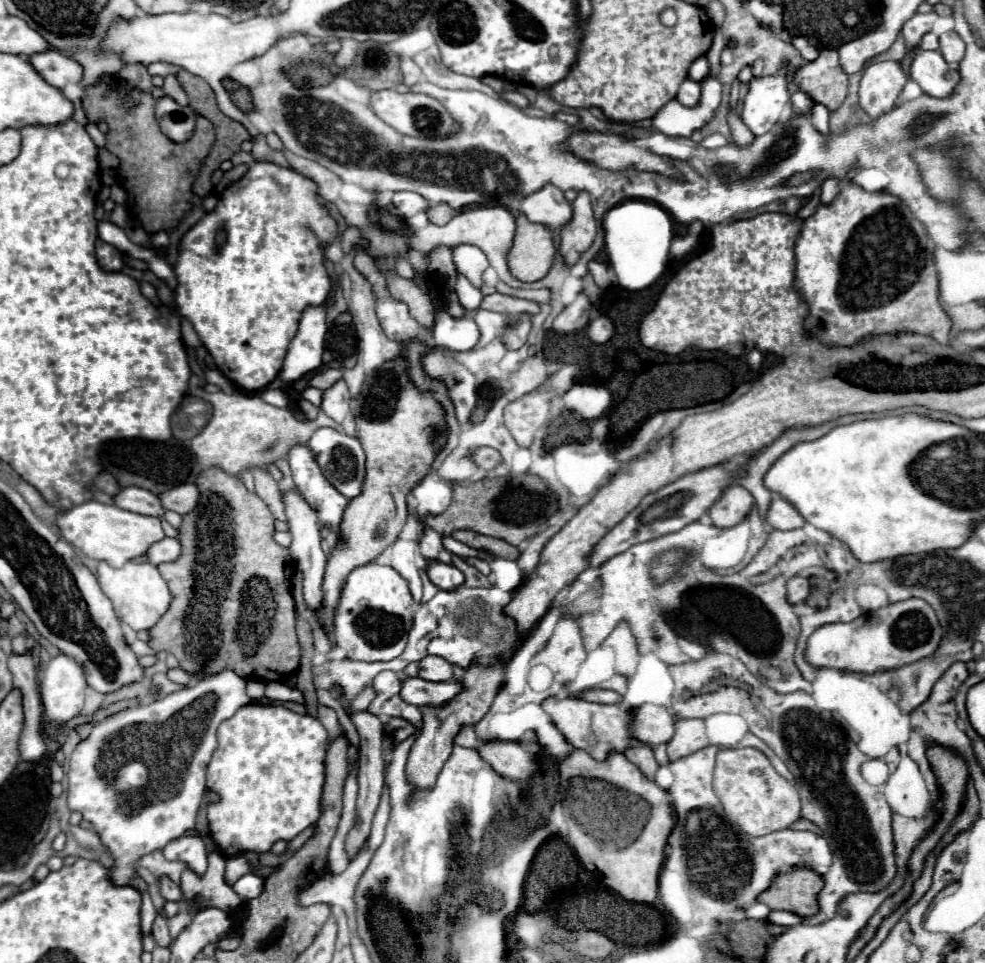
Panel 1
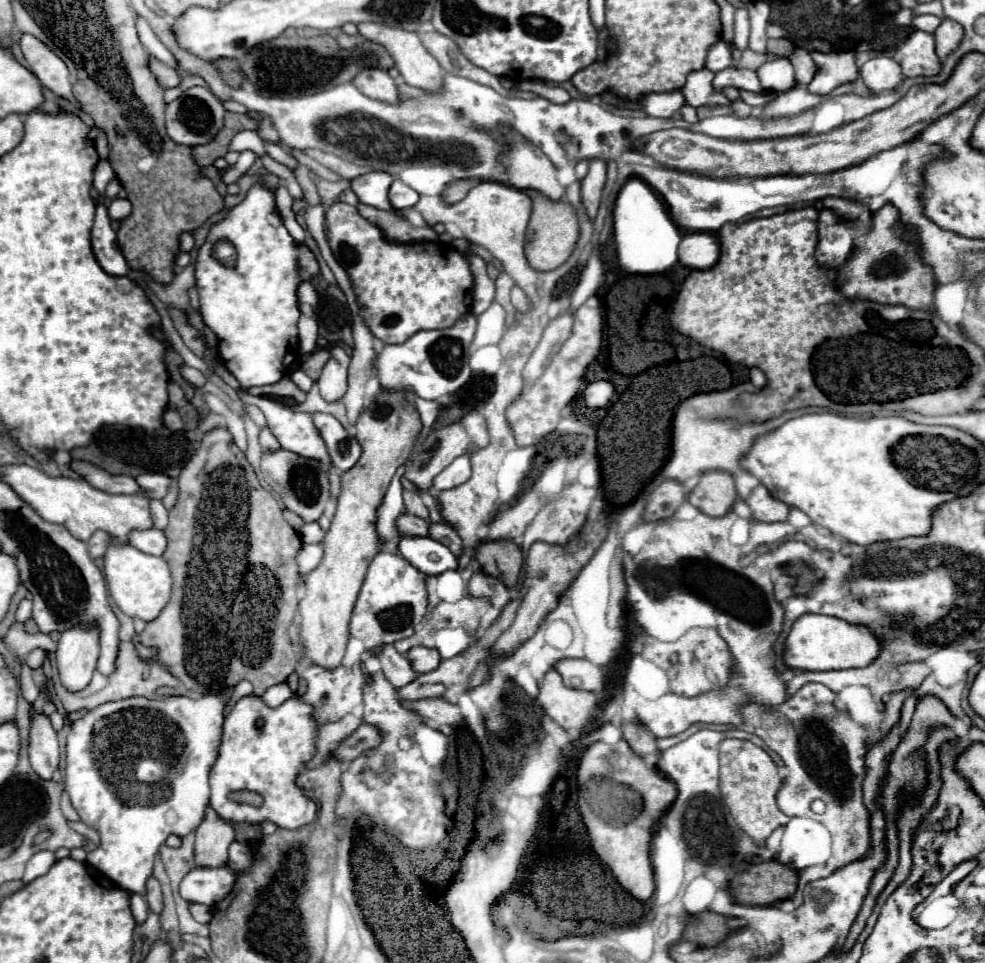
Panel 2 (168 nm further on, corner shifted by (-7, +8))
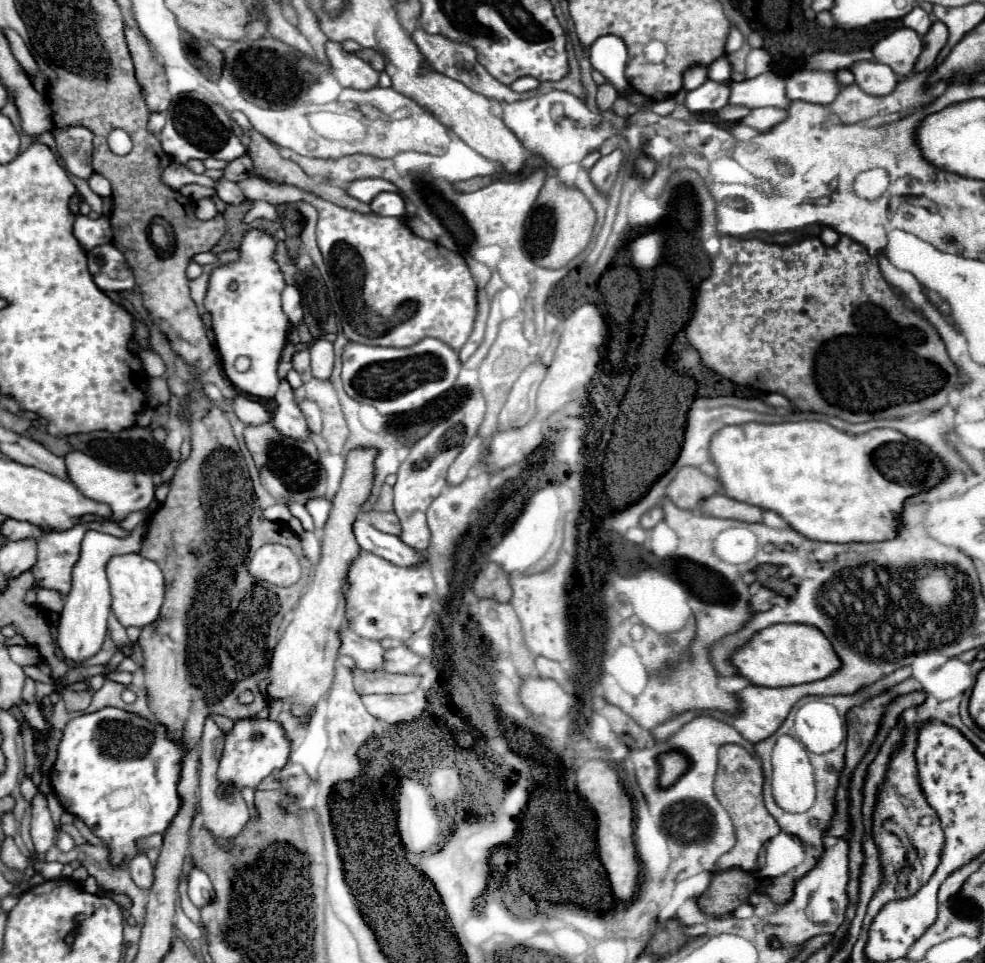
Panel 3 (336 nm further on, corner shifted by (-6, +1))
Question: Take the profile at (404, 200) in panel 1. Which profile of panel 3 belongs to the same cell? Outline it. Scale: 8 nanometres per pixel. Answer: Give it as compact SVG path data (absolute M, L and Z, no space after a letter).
M381 192L377 194L369 206L377 216L403 216L405 214L405 200L397 192Z

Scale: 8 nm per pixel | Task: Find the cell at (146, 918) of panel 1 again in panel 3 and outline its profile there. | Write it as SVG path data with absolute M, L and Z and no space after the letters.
M103 708L91 714L81 714L67 722L63 738L59 742L57 760L51 770L51 784L61 806L69 814L81 818L95 836L105 840L107 848L111 850L111 862L119 864L125 856L133 858L139 852L139 848L135 846L137 838L151 836L155 832L163 834L177 814L181 806L177 794L181 760L183 746L167 738L165 726L147 722L119 708Z

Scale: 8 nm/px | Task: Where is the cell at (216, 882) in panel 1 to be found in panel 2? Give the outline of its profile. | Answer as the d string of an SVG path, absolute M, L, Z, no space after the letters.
M208 807L204 821L196 829L194 865L224 867L228 861L228 845L234 841L234 829Z

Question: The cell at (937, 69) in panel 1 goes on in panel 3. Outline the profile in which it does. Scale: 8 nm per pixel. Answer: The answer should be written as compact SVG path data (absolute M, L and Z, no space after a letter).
M899 28L873 46L875 60L893 68L899 76L909 76L921 54L923 40L911 28Z

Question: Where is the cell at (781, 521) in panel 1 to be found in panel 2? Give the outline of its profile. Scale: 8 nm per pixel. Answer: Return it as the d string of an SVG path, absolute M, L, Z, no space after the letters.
M758 485L750 493L746 503L750 505L754 519L758 521L786 521L790 513L790 507L784 501L778 501L778 497L774 497L764 485Z

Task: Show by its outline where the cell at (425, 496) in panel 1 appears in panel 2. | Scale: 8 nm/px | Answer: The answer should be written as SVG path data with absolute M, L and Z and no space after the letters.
M462 455L462 457L456 457L442 473L438 473L434 477L432 487L436 491L454 489L454 487L462 485L468 477L470 477L470 457L468 455Z

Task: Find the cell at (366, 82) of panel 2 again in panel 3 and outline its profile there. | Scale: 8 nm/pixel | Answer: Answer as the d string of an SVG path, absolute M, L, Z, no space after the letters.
M329 40L325 44L327 62L331 66L331 74L337 78L341 86L357 88L357 90L369 90L377 86L379 72L375 72L365 60L361 60L357 54L349 54L343 50L339 42Z

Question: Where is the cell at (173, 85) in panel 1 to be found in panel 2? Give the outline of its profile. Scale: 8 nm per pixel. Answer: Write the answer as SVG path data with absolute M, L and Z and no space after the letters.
M150 59L150 69L162 87L178 87L180 85L180 73L176 69L172 69L160 61L154 61L154 59Z

